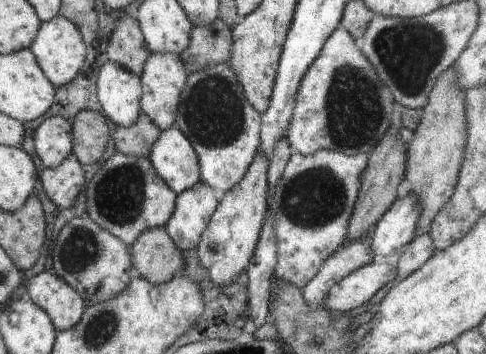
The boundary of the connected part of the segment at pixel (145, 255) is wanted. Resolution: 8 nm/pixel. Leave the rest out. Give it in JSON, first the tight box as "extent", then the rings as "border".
{"extent":[130,227,184,285],"border":[[[165,227],[141,232],[130,253],[133,273],[150,284],[166,285],[184,268],[184,254],[176,248]]]}

